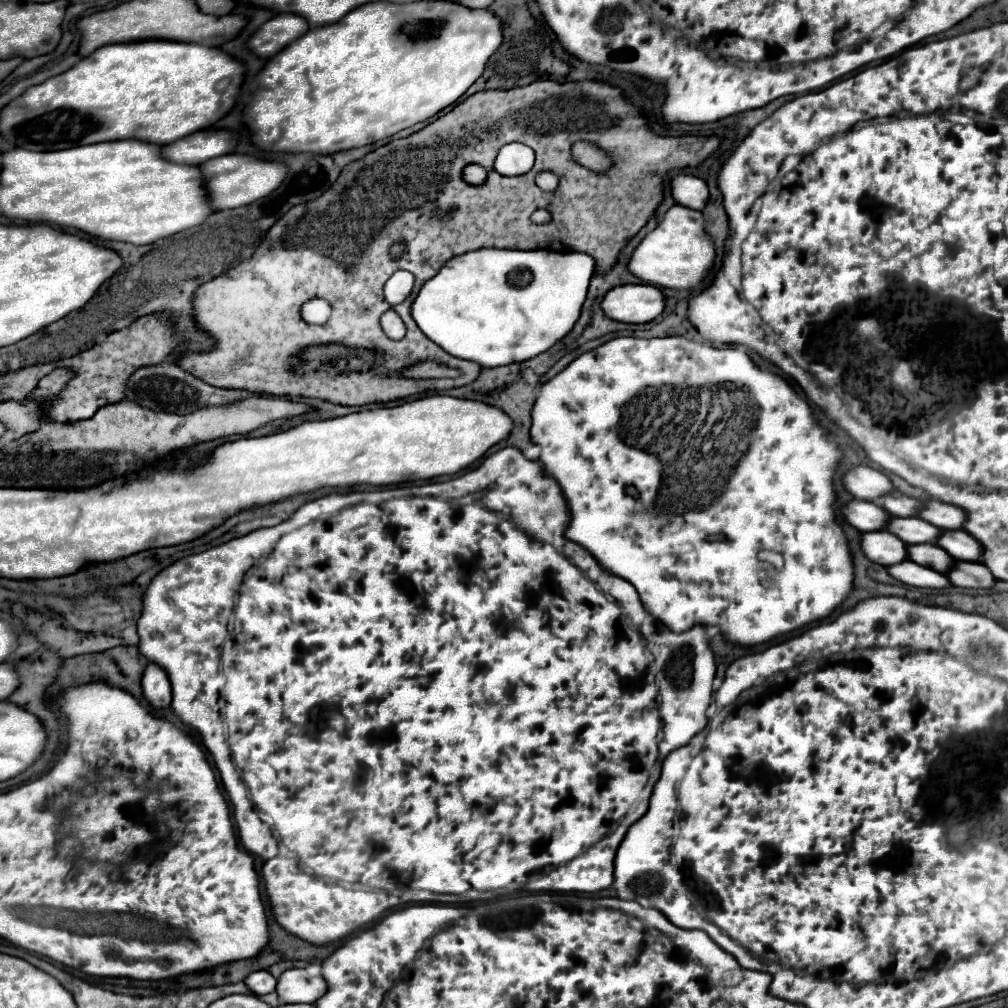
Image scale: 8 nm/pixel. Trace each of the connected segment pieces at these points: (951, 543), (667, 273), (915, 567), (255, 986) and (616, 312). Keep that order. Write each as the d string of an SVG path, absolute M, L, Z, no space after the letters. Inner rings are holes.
M942 530L936 544L944 548L954 560L978 562L982 556L982 546L964 530Z
M674 204L664 214L660 224L652 232L648 232L644 240L638 244L638 248L632 252L628 270L642 282L648 282L660 288L692 290L704 280L704 276L712 268L714 256L716 256L714 244L704 234L702 212Z
M902 560L900 564L888 566L888 574L904 584L918 586L918 588L948 588L948 578L932 568L920 566L912 560Z
M266 970L252 972L252 974L244 980L244 984L246 984L248 990L250 990L252 994L256 994L256 996L270 994L270 992L274 992L274 988L276 988L276 980L274 980L274 976L272 976L270 972L266 972Z
M624 284L606 292L600 308L616 322L644 324L664 310L664 294L648 284Z

